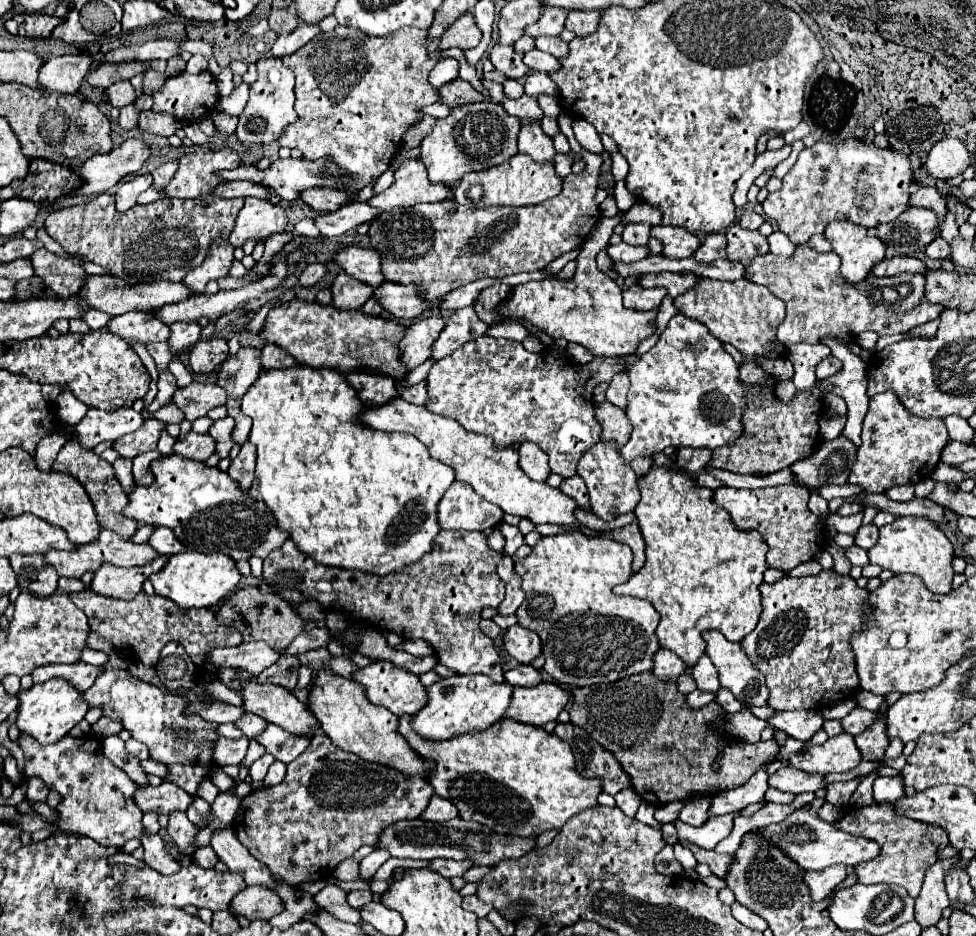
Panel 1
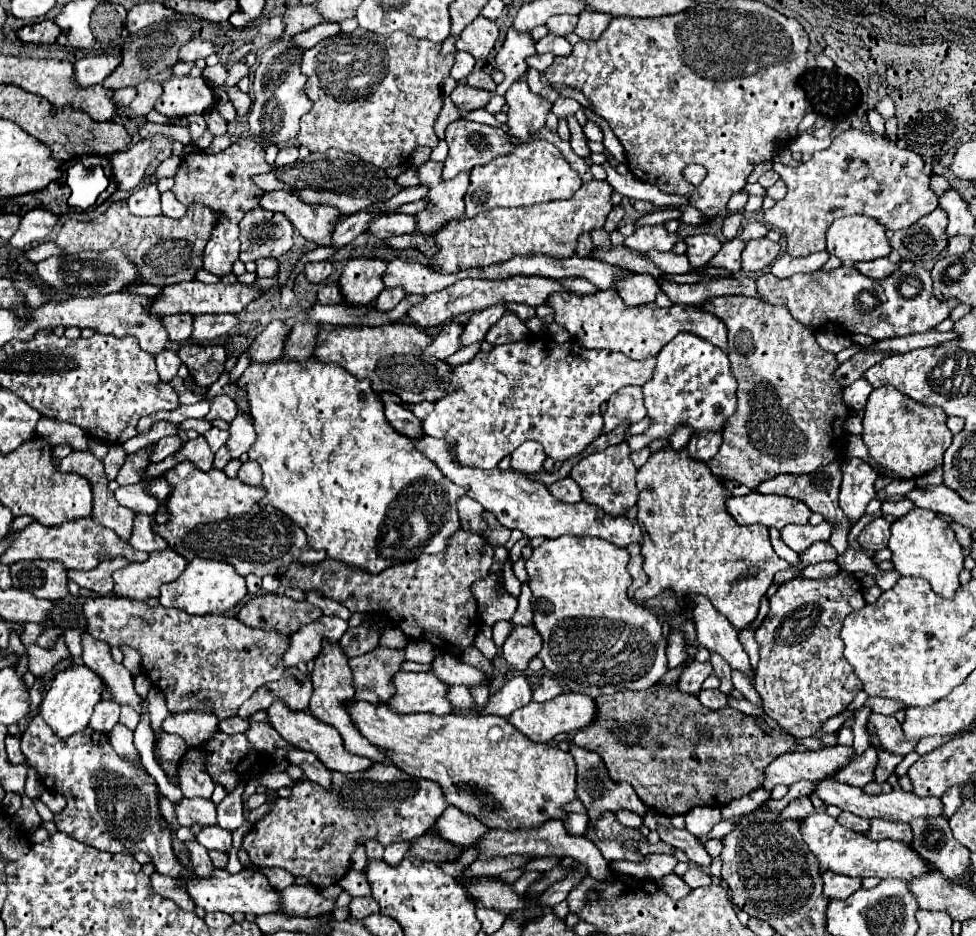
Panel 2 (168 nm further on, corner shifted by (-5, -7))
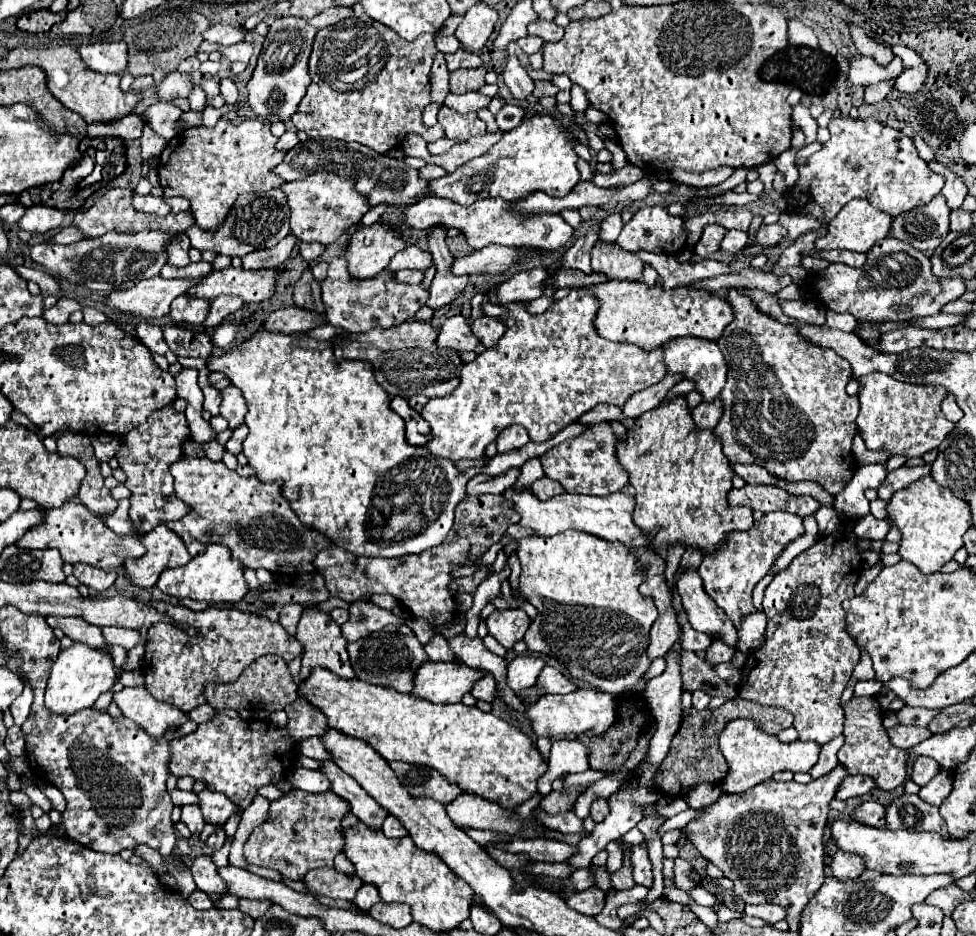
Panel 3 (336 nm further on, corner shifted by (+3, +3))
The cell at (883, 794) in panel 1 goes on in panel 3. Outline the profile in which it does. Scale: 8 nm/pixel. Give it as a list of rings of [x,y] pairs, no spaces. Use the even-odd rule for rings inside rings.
[[[847,776],[847,780],[843,780],[843,784],[839,786],[839,790],[835,792],[835,798],[837,800],[849,800],[849,798],[867,794],[873,788],[875,788],[875,784],[867,776]]]

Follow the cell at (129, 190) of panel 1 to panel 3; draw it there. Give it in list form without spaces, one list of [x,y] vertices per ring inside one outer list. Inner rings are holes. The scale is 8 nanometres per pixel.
[[[151,194],[147,196],[133,196],[133,206],[139,212],[149,212],[155,216],[167,216],[171,212],[171,206],[163,202],[163,198],[153,198]]]

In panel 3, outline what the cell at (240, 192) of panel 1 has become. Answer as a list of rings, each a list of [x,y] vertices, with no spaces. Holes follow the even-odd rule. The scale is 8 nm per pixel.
[[[315,172],[305,180],[287,182],[283,184],[283,192],[289,196],[291,232],[299,242],[333,244],[341,234],[347,234],[353,224],[359,224],[371,208],[367,196],[355,190],[355,178],[345,178],[335,172]]]

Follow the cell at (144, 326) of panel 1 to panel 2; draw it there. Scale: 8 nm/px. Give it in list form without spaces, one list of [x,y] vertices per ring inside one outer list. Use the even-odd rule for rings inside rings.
[[[191,314],[163,316],[161,322],[163,322],[163,326],[165,326],[171,342],[185,342],[191,336],[191,330],[193,330],[193,318],[191,318]]]

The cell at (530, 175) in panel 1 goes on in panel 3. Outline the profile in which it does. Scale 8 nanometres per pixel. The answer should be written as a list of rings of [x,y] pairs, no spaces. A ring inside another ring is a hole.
[[[537,112],[527,118],[521,126],[503,132],[501,140],[479,158],[465,162],[455,172],[431,182],[433,196],[449,198],[457,204],[471,206],[481,198],[503,198],[519,200],[527,192],[545,192],[549,196],[567,196],[579,182],[575,144],[579,138],[565,128],[551,112]]]

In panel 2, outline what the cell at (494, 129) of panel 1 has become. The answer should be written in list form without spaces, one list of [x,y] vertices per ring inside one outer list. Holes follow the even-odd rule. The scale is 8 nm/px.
[[[467,120],[451,122],[445,132],[445,142],[449,146],[449,156],[443,164],[443,174],[441,174],[443,180],[451,180],[459,172],[469,172],[477,164],[487,164],[487,162],[495,160],[497,156],[511,154],[511,150],[515,150],[513,138],[507,132],[503,132],[501,128],[479,124],[479,122],[467,122]]]

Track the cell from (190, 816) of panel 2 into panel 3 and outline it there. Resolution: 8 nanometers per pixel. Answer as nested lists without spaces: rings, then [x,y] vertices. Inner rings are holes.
[[[211,790],[199,794],[199,808],[207,824],[225,824],[237,812],[237,806],[227,796]]]

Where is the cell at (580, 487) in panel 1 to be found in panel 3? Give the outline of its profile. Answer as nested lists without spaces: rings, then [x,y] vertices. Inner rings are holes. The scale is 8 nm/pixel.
[[[539,478],[539,480],[533,484],[531,492],[533,492],[539,500],[549,500],[549,498],[553,498],[553,496],[557,496],[557,494],[563,494],[565,490],[561,488],[561,484],[555,484],[555,480]]]

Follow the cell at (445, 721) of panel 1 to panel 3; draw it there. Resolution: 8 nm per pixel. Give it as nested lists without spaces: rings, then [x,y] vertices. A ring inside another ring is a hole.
[[[521,654],[509,662],[507,682],[513,692],[521,692],[533,686],[539,678],[539,672],[545,668],[545,660],[535,654]]]

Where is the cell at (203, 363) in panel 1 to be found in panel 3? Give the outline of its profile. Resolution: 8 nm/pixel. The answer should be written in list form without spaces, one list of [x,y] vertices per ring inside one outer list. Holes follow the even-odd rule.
[[[167,324],[163,328],[163,334],[165,334],[165,342],[169,344],[175,356],[193,356],[193,358],[207,360],[213,350],[211,338],[207,334],[187,330],[177,324]]]

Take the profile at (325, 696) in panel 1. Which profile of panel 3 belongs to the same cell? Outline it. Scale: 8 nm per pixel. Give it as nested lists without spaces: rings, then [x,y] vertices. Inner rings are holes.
[[[307,606],[303,610],[303,614],[301,614],[295,636],[305,648],[305,652],[303,652],[303,668],[301,668],[301,674],[299,674],[301,680],[305,680],[309,676],[307,672],[311,672],[315,666],[327,668],[327,670],[335,672],[341,678],[353,678],[355,676],[355,672],[353,672],[351,664],[349,664],[349,656],[347,656],[347,640],[341,634],[341,626],[335,624],[329,614],[321,612],[315,606]]]

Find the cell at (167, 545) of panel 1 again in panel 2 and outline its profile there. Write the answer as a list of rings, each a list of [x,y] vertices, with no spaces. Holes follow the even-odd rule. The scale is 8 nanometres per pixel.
[[[137,512],[137,518],[133,522],[133,536],[129,540],[131,546],[135,546],[135,550],[143,550],[143,552],[155,552],[155,550],[165,550],[167,548],[167,540],[159,538],[159,534],[155,534],[151,530],[151,518],[147,514]]]

